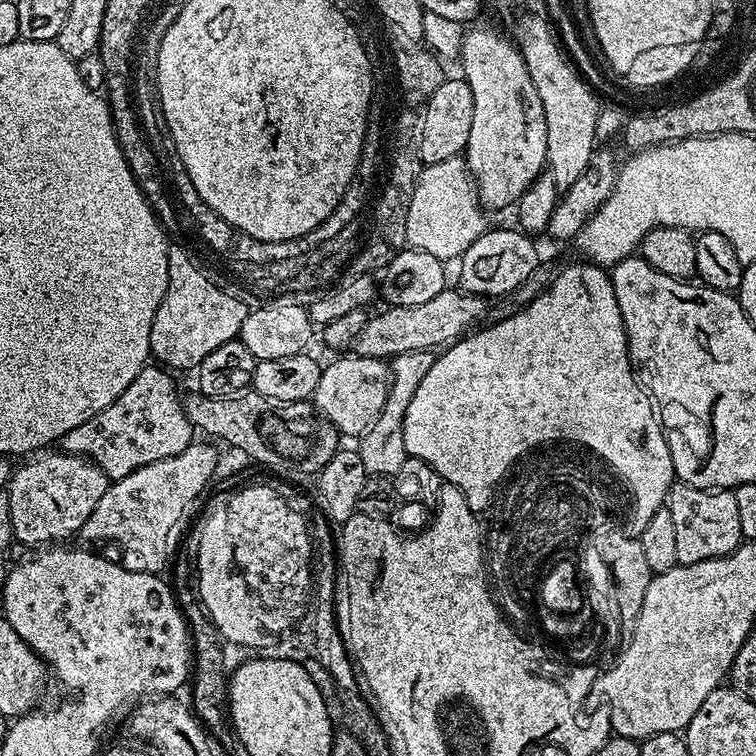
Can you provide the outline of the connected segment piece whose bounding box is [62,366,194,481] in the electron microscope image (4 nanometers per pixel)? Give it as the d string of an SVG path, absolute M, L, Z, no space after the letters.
M145 366L106 410L67 432L62 441L63 451L88 457L113 481L189 448L194 443L194 429L184 412L181 393L176 393L173 373L160 366L152 367Z

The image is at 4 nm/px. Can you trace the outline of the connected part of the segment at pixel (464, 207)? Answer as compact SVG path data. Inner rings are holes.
M460 156L425 165L408 200L407 245L433 254L445 262L455 261L488 230L485 211L477 194L467 161Z

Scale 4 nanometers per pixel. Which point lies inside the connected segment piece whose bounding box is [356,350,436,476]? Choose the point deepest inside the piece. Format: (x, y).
(382, 448)

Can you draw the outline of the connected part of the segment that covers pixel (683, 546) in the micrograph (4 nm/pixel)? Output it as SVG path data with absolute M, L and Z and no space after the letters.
M673 483L668 490L666 507L674 522L678 564L693 564L728 556L742 543L742 525L738 523L738 506L732 490L709 490L689 484Z

